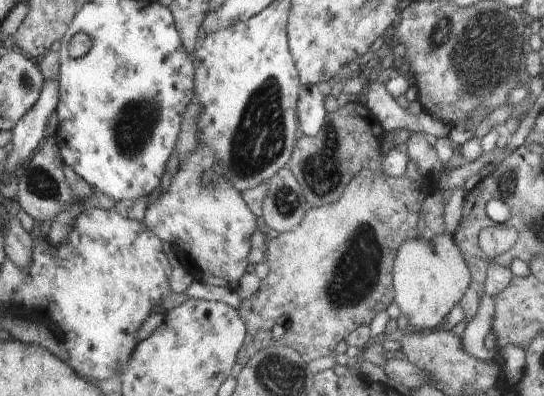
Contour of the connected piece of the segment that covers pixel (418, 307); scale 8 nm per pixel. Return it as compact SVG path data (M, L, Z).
M439 233L431 241L423 239L409 239L404 241L397 250L393 269L393 289L395 293L394 301L400 309L400 313L409 320L409 326L413 325L415 330L431 331L441 326L441 321L447 317L447 314L453 307L463 299L469 283L471 283L471 273L461 251L455 245L453 233Z

